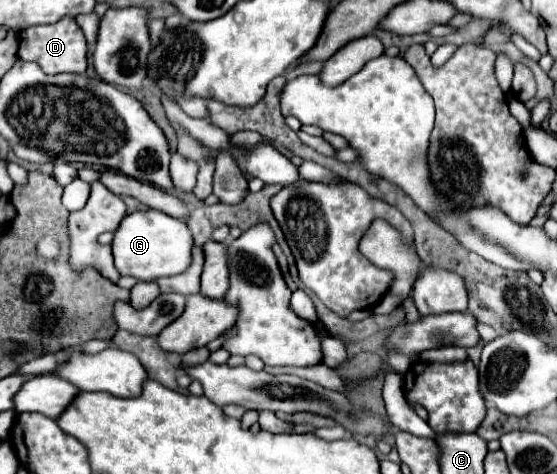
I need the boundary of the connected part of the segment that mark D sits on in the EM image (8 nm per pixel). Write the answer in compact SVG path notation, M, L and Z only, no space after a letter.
M65 16L53 24L29 26L19 32L19 58L37 62L45 74L75 72L83 74L87 70L87 40L79 30L79 24L73 16Z

